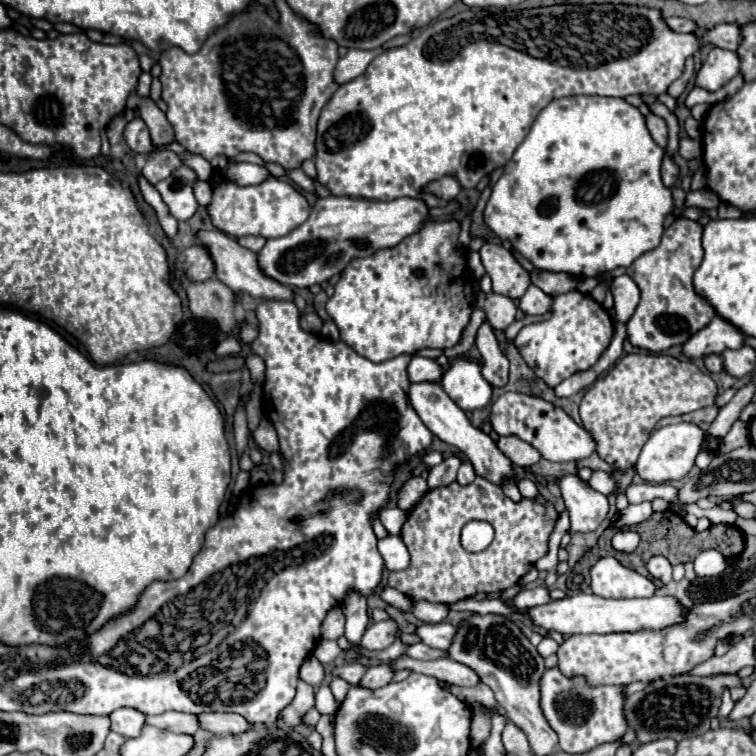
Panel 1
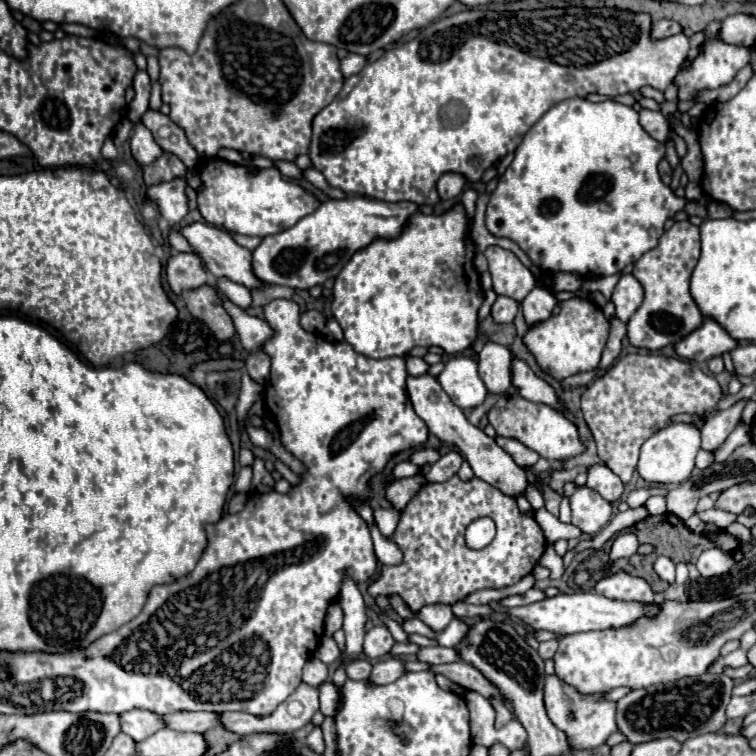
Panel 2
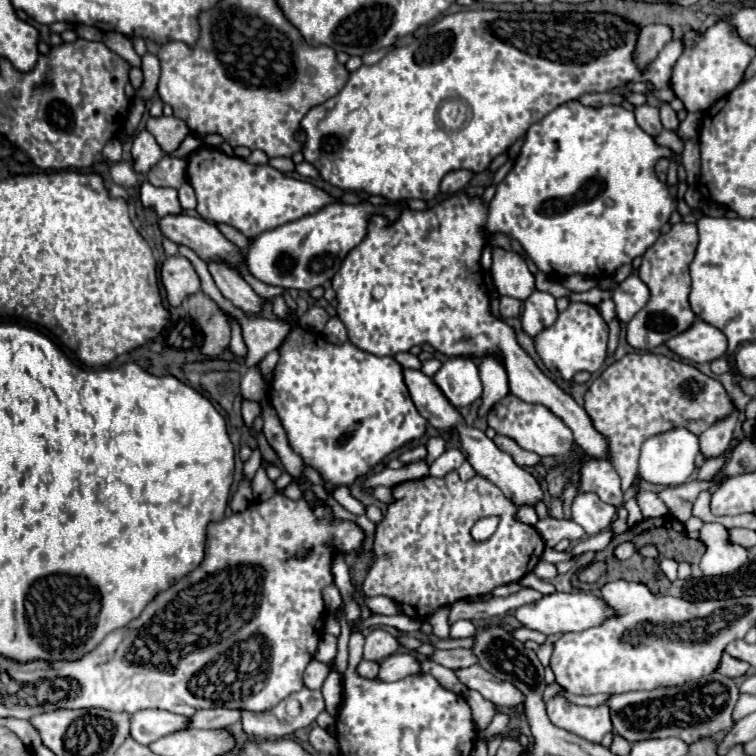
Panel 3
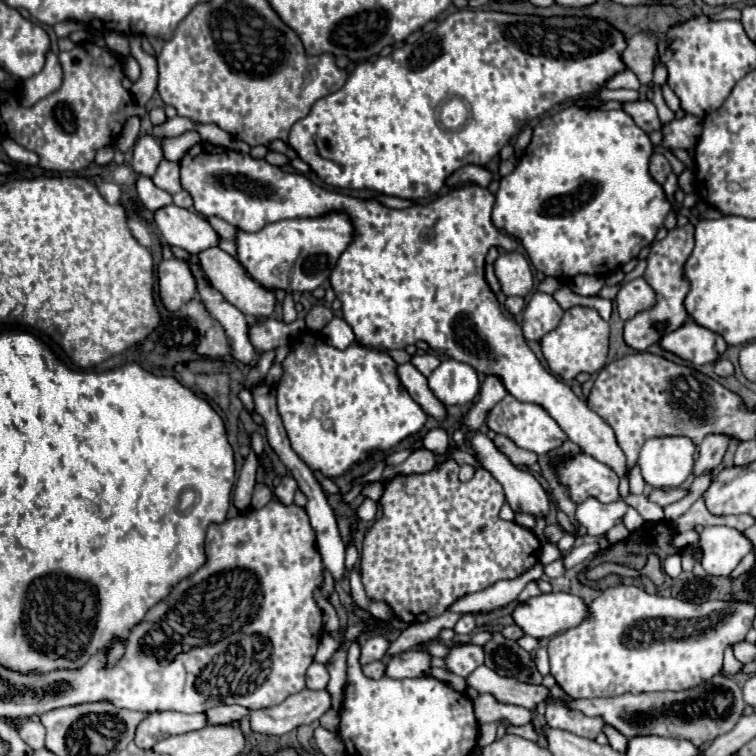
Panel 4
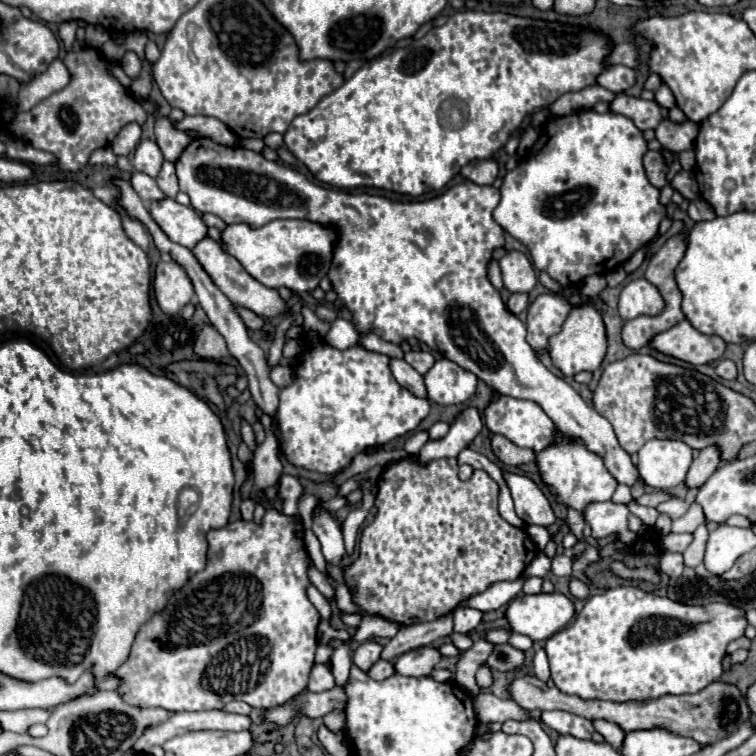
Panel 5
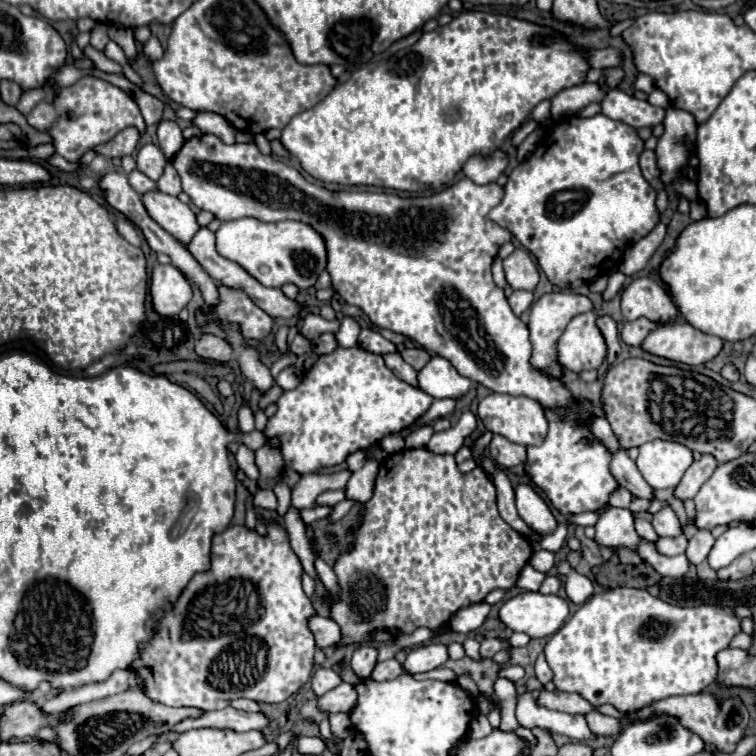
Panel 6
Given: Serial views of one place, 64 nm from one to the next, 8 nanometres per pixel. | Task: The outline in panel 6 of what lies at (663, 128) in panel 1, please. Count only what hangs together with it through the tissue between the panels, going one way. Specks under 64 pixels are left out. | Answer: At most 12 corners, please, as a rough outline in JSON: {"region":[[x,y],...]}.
{"region":[[610,90],[602,114],[632,128],[652,128],[664,108]]}

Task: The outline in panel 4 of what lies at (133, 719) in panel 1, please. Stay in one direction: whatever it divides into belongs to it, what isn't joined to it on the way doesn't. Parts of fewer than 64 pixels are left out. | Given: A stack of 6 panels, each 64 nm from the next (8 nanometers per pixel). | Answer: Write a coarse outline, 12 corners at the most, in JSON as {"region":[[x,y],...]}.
{"region":[[152,712],[136,730],[136,746],[208,726],[208,716]]}

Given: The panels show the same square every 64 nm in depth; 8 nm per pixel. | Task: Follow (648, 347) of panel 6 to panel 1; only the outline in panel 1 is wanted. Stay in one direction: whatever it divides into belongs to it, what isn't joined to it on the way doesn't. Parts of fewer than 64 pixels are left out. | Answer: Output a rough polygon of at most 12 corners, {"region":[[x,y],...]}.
{"region":[[724,318],[706,328],[682,344],[688,358],[740,348],[744,336]]}

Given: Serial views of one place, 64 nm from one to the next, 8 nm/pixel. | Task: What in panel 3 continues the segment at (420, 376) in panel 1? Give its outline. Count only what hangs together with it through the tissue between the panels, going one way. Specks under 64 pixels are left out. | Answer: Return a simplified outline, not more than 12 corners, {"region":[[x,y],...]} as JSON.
{"region":[[398,352],[394,358],[404,368],[420,368],[418,356]]}

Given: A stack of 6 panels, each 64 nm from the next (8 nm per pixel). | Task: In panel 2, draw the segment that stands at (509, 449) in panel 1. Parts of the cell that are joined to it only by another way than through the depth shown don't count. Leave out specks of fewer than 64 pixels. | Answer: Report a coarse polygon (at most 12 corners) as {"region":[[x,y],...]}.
{"region":[[496,436],[496,444],[522,468],[540,458],[514,438]]}

